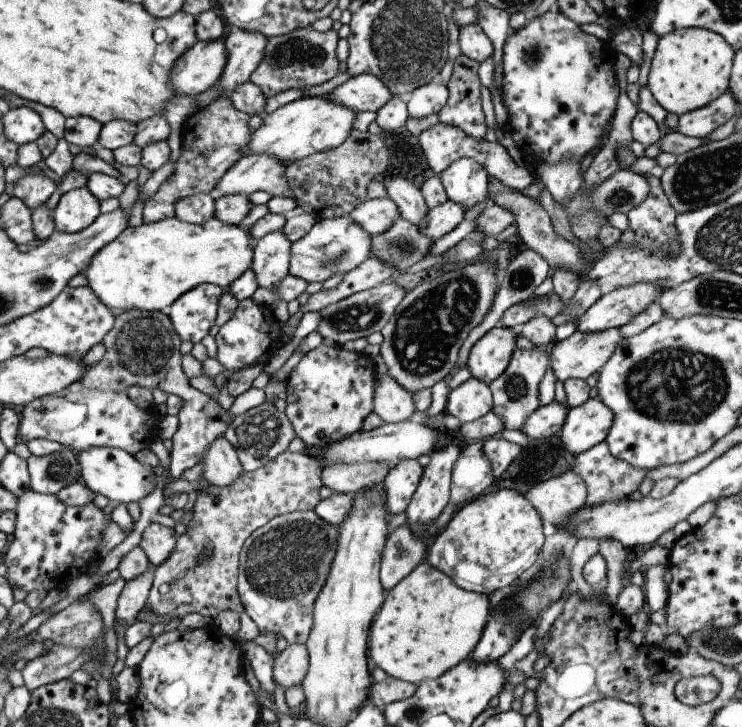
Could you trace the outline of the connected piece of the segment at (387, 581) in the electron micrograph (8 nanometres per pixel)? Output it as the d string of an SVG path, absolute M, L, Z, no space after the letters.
M405 525L387 535L378 568L380 585L385 592L424 560L426 547L427 543L414 537Z

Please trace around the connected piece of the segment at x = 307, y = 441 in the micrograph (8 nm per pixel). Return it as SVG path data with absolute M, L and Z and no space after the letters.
M321 344L302 356L285 381L284 413L291 423L294 434L303 442L305 450L322 449L361 430L363 419L373 408L375 373L373 362L367 355L347 351L342 346L328 347Z

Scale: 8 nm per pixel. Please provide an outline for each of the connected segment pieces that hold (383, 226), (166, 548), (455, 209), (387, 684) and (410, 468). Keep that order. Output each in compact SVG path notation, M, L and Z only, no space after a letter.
M389 197L366 198L348 215L371 236L384 233L400 216L395 203Z
M152 520L142 531L138 547L145 553L150 564L156 567L170 556L176 538L173 528L162 526Z
M447 200L439 206L428 209L422 221L416 224L417 230L430 241L437 240L443 234L451 232L461 222L466 210L460 204Z
M387 675L384 680L372 683L367 702L381 710L386 704L410 697L415 692L416 685Z
M415 459L400 460L388 470L381 486L389 515L399 514L406 509L422 472L423 468Z

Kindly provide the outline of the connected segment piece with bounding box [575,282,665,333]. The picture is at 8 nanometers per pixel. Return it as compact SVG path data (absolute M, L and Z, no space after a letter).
M638 282L601 293L575 322L575 328L588 333L623 326L651 303L657 302L663 290L665 288L652 282Z

